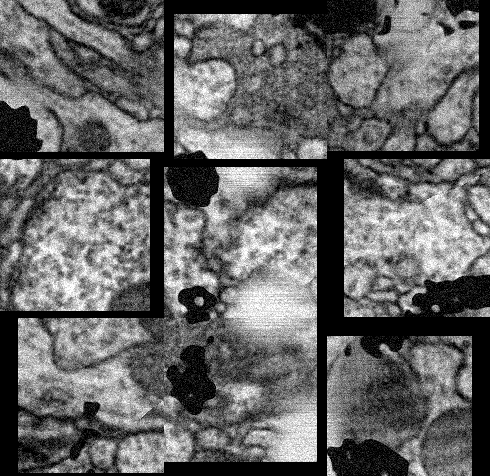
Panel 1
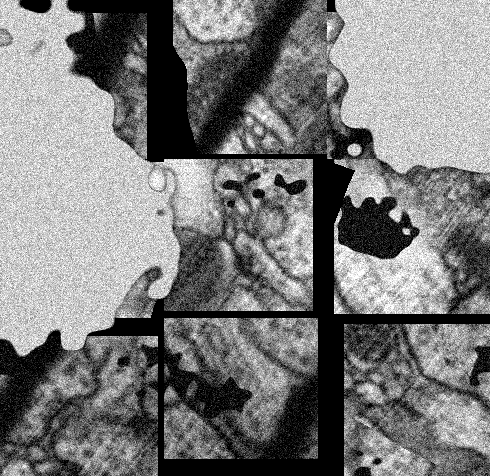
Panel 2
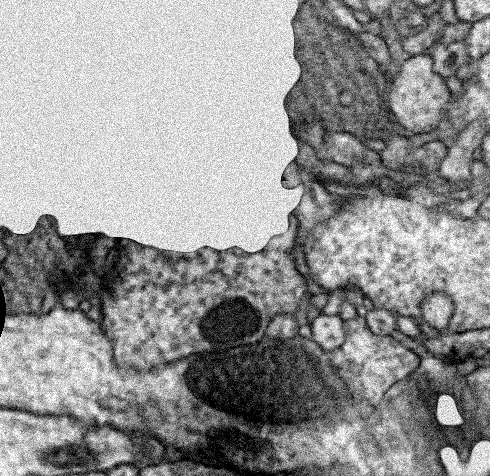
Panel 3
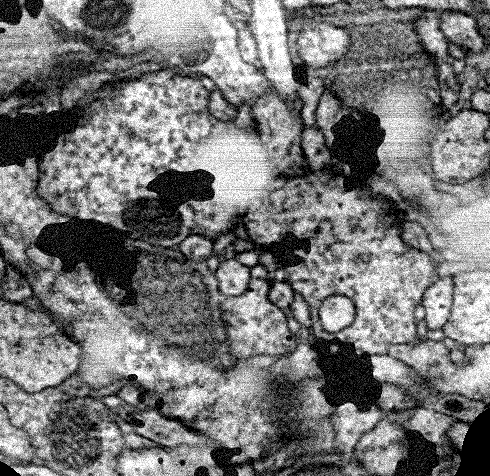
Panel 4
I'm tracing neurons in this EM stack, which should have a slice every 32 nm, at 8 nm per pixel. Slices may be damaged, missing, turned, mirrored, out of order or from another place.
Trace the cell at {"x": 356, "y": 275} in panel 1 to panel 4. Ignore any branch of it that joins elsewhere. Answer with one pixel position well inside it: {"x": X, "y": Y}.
{"x": 281, "y": 294}

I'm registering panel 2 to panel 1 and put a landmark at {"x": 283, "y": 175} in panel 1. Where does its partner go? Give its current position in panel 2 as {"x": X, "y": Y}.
{"x": 333, "y": 119}

